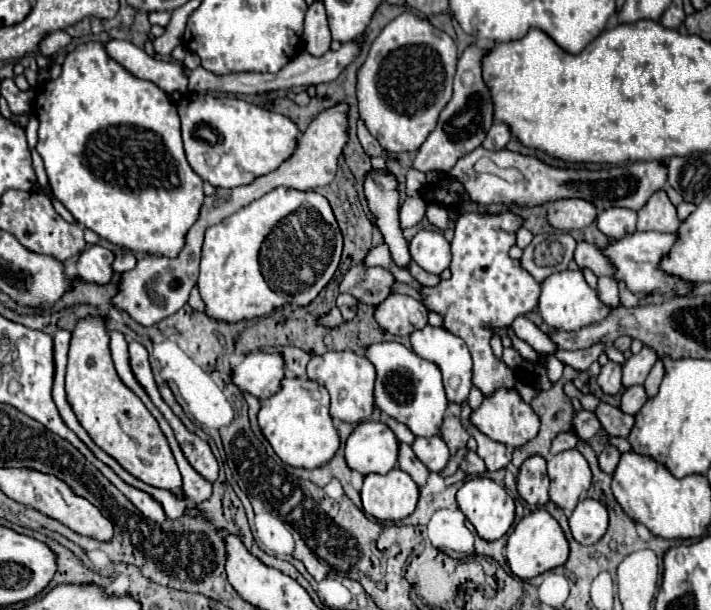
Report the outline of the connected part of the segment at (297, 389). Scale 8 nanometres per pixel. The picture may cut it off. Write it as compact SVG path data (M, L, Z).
M286 368L284 372L280 390L268 400L262 400L258 410L260 432L270 442L278 458L282 458L282 462L298 468L318 468L328 462L340 446L338 432L328 414L330 396L323 386L311 381L307 374L306 378L296 378Z

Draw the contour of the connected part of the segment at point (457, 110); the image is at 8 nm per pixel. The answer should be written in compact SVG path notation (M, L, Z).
M470 46L458 60L458 72L454 78L454 94L452 94L450 102L444 106L444 110L440 112L438 126L432 130L432 134L426 138L426 142L420 146L416 160L414 160L416 170L430 172L430 170L438 168L438 170L446 172L456 164L458 158L462 158L464 154L472 152L474 148L478 148L482 144L488 128L494 122L490 92L482 80L482 70L480 70L480 58L484 56L484 52L486 50Z

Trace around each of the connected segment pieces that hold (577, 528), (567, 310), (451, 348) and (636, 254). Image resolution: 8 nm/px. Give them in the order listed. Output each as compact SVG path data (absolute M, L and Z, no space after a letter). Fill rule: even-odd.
M582 498L568 518L570 530L576 542L594 544L598 542L608 528L608 512L606 508L592 498Z
M564 270L558 274L550 274L550 278L546 278L540 286L542 286L542 294L538 300L538 312L542 320L554 330L568 330L568 332L578 330L582 326L588 326L592 322L606 318L606 314L612 310L598 300L598 292L586 284L580 270L576 272Z
M424 326L422 330L414 330L410 334L410 342L412 342L412 350L424 358L434 362L444 378L444 388L446 388L446 396L450 402L462 402L468 398L470 386L472 386L472 360L468 354L466 344L462 342L462 338L458 338L456 334L450 334L446 328L436 328L436 326Z
M634 232L620 240L610 240L608 246L602 248L602 254L608 258L610 266L614 268L614 280L626 282L626 288L632 292L654 292L664 296L686 296L690 286L688 282L682 282L678 278L666 276L658 270L660 258L672 248L676 236L674 234L662 234L662 232Z

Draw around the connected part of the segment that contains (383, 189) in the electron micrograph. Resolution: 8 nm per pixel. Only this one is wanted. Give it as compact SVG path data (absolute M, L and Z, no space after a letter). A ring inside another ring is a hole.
M370 172L364 182L364 194L370 202L370 210L376 214L376 224L384 236L384 242L390 246L392 260L406 268L410 262L408 242L398 228L398 190L396 178L392 174Z

